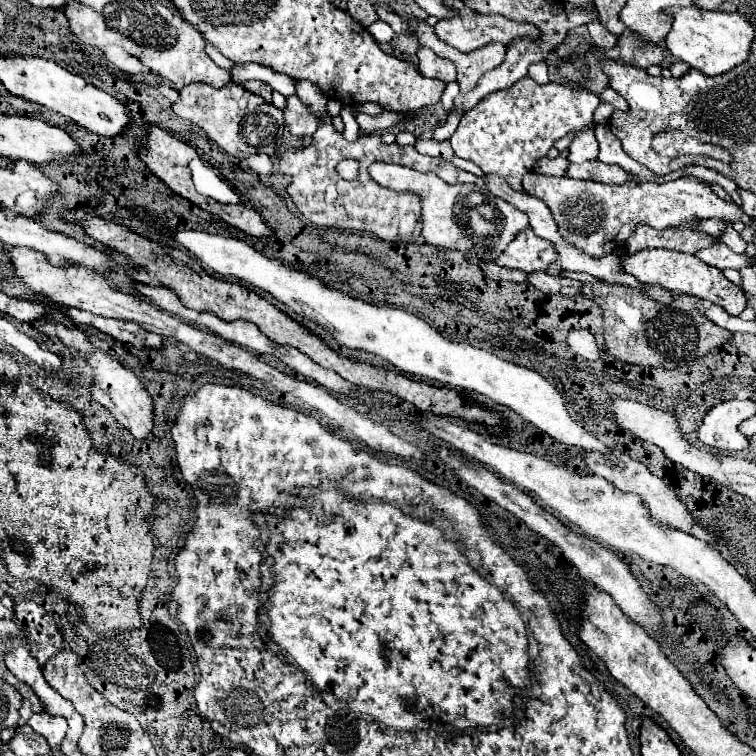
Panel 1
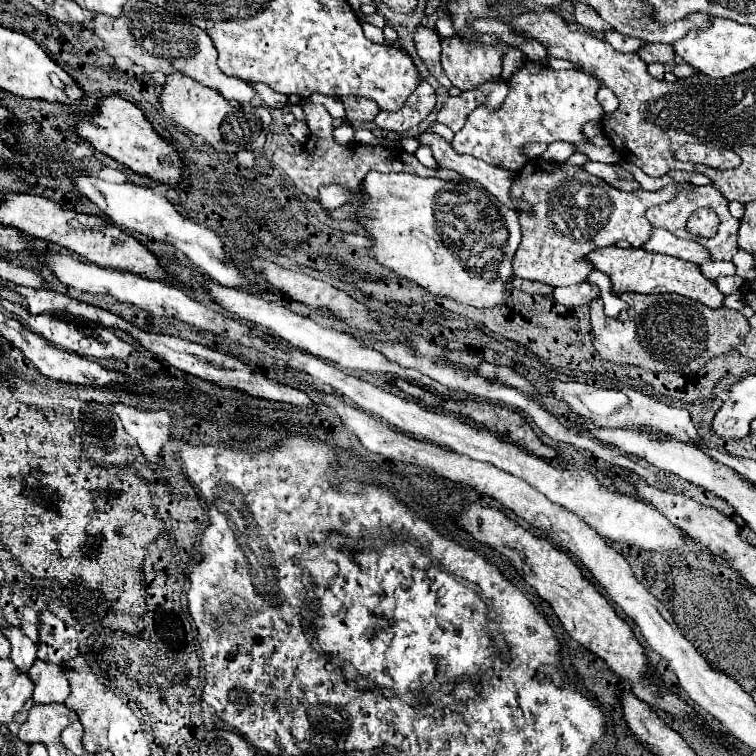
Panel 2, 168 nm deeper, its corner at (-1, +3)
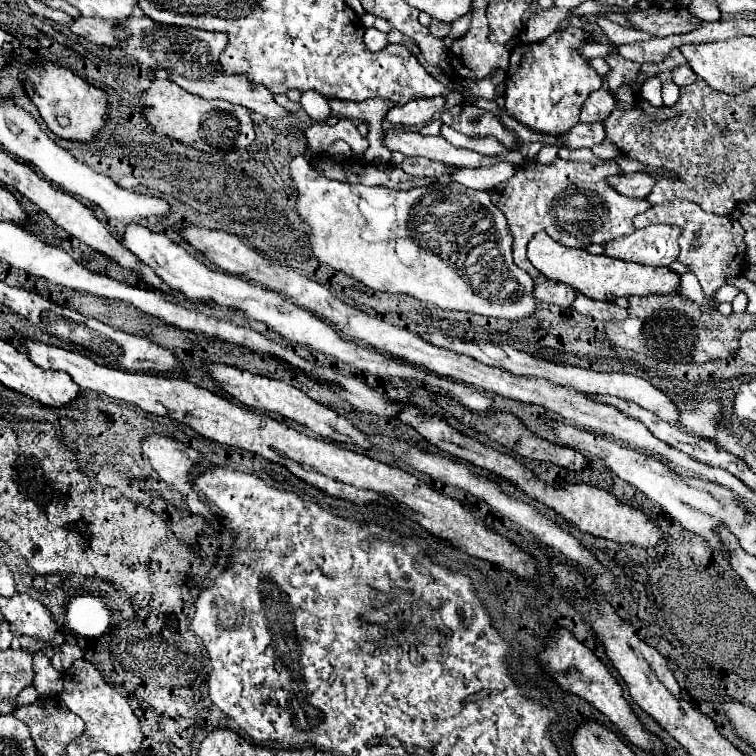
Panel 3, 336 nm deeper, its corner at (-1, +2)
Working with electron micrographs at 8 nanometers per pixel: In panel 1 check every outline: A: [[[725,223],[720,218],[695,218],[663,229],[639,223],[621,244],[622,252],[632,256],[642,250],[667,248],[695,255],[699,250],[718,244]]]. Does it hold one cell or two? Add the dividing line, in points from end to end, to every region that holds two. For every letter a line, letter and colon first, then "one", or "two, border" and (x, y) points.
A: two, border (702, 219), (696, 227), (705, 233), (718, 237)

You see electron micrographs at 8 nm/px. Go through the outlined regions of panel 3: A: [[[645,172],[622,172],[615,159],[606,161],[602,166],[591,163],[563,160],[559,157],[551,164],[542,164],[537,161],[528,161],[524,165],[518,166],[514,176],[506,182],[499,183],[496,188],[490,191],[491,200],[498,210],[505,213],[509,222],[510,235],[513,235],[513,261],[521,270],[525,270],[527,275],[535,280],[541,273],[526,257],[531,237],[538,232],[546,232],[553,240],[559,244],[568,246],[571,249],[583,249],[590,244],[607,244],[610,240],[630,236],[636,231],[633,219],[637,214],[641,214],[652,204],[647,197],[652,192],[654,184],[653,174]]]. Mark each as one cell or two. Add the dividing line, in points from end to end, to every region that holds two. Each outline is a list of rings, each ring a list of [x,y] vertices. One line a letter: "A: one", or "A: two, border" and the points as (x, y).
A: two, border (622, 172), (611, 174), (605, 180), (623, 195), (634, 198), (646, 197)

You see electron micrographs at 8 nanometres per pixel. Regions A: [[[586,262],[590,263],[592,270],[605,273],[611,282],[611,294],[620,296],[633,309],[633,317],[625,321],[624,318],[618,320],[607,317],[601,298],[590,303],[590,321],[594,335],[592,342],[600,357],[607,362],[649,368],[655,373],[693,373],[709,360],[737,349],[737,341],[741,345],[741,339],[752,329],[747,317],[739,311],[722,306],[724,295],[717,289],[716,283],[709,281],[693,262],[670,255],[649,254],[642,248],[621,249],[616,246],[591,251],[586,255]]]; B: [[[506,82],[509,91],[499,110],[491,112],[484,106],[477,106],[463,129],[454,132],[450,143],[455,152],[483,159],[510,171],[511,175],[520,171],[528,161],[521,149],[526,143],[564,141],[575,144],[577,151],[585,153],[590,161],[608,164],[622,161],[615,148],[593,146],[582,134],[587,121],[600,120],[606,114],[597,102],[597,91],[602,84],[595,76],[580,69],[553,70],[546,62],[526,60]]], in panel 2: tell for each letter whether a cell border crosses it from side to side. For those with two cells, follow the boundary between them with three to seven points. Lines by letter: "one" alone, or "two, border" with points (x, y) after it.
A: two, border (620, 296), (627, 291), (642, 293), (672, 292), (698, 300), (709, 307), (721, 306)
B: one

